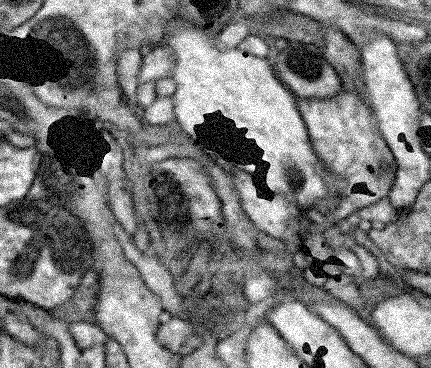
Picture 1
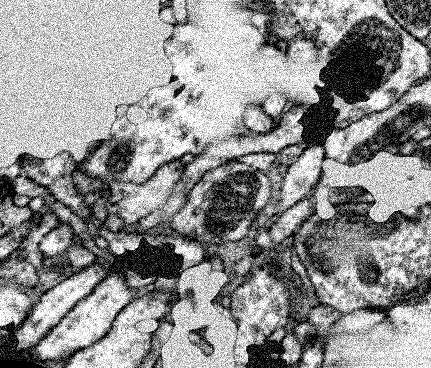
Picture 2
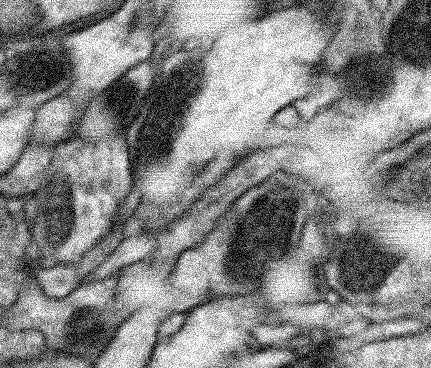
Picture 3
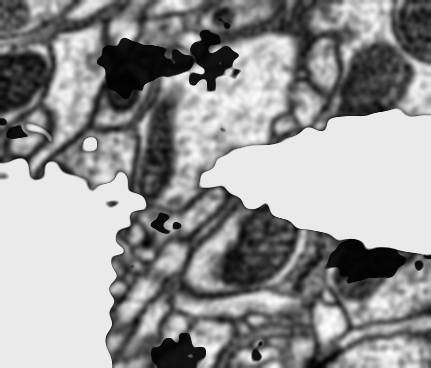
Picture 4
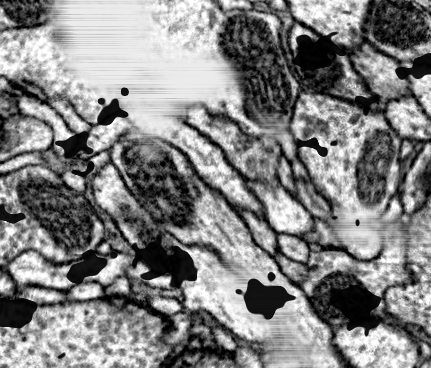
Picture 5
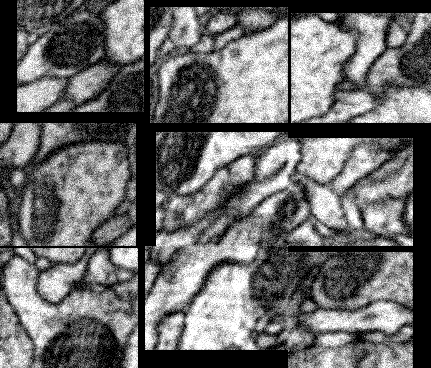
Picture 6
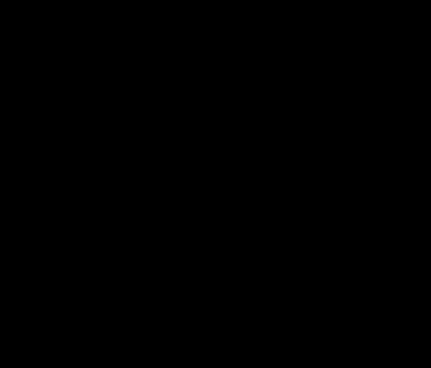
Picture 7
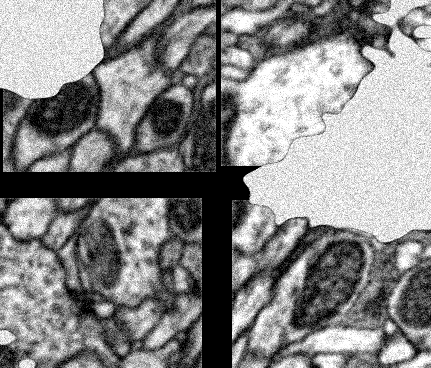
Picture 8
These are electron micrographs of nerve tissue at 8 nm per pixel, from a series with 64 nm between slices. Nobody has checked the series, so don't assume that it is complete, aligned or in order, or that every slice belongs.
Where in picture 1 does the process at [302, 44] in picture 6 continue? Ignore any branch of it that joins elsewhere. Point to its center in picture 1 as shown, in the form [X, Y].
[229, 102]

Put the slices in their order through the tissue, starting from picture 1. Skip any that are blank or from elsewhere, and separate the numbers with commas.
1, 2, 4, 8, 3, 5, 6

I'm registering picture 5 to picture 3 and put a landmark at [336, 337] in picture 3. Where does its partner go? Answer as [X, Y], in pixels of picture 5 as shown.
[108, 293]

